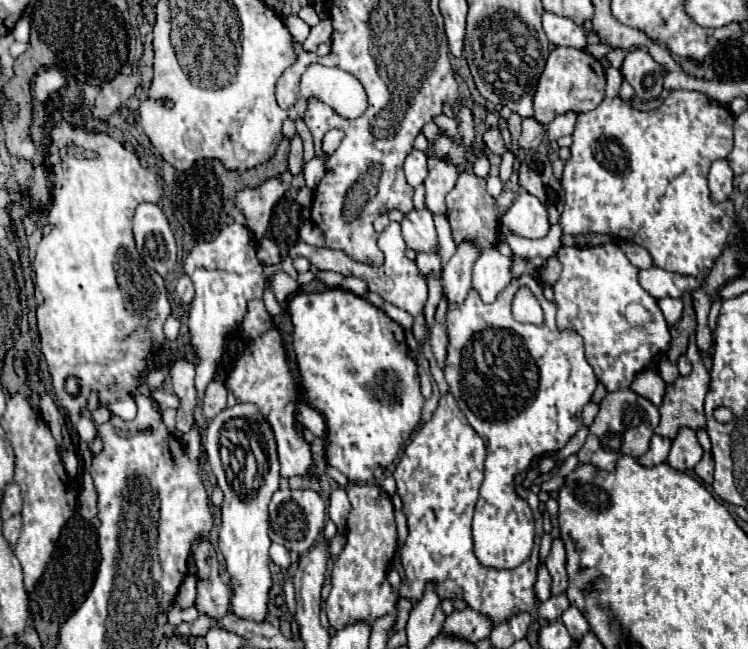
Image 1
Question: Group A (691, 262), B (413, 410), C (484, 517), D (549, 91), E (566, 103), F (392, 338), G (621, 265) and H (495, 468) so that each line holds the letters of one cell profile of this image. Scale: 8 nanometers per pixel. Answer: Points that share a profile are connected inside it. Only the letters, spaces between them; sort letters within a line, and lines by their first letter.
A
B F
C H
D E
G

